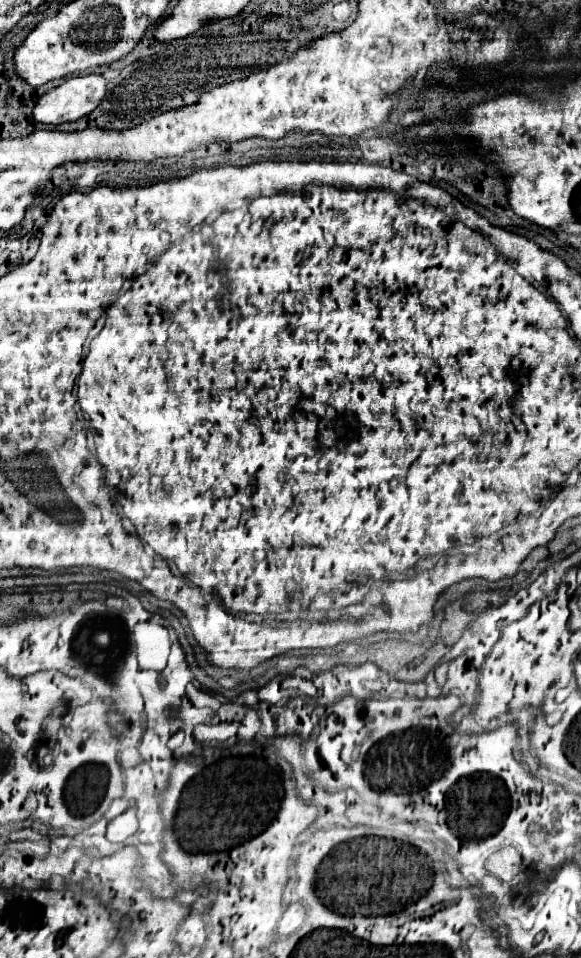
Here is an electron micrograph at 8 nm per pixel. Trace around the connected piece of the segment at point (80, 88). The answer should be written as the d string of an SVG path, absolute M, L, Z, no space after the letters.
M102 74L74 76L64 84L42 94L32 110L32 118L40 124L58 126L88 116L102 102L106 80Z

